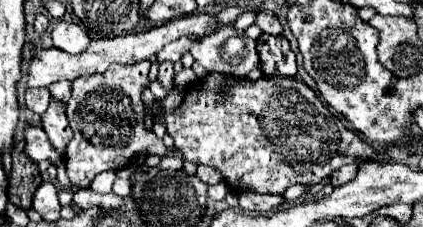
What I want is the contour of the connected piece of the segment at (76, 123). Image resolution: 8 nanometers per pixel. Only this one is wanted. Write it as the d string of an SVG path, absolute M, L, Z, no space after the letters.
M150 61L136 65L112 65L106 73L76 77L72 81L72 97L66 103L66 117L74 131L66 147L64 163L72 185L90 187L92 179L102 171L118 171L140 153L166 157L168 149L150 129L144 127L142 91L150 87Z

